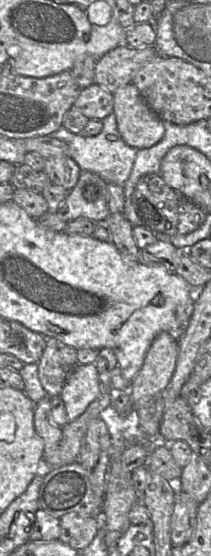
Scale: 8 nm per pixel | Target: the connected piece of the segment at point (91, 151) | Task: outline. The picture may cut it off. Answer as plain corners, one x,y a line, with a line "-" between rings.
114,113
103,119
103,129
96,136
84,136
68,131
64,126
51,134
65,142
69,147
69,157
72,158
82,171
98,174
106,183
113,183
123,187
129,178
136,154
139,149
127,145
118,130

